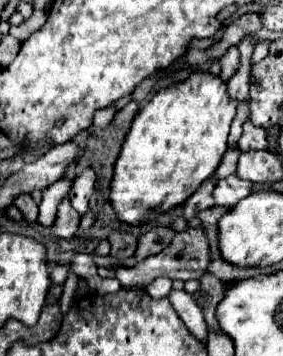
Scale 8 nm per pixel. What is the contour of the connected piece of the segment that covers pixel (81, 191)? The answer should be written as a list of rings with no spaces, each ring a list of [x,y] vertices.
[[[87,167],[75,181],[71,187],[71,205],[79,211],[79,215],[85,215],[85,211],[89,209],[89,199],[93,195],[93,183],[95,183],[95,171],[93,167]]]

